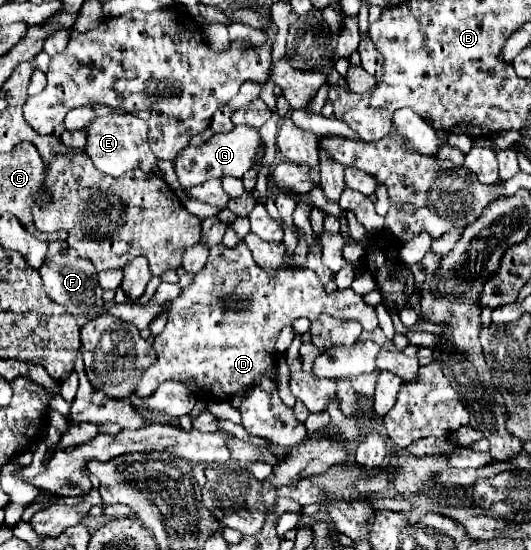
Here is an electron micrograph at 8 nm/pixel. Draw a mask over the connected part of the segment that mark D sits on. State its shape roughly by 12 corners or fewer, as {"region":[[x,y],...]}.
{"region":[[216,244],[168,310],[136,396],[184,382],[292,448],[272,374],[278,332],[320,314],[378,328],[350,288]]}

